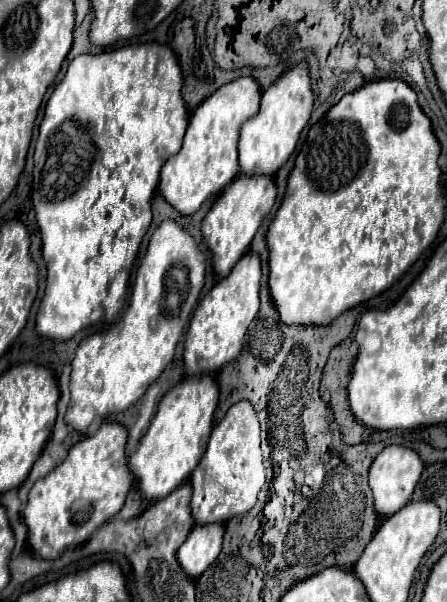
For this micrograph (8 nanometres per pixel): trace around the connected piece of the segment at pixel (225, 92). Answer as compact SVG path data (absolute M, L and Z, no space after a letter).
M239 77L209 95L191 115L183 147L161 167L159 193L181 215L193 215L205 199L221 193L239 173L237 141L241 125L259 111L261 87L253 77Z

